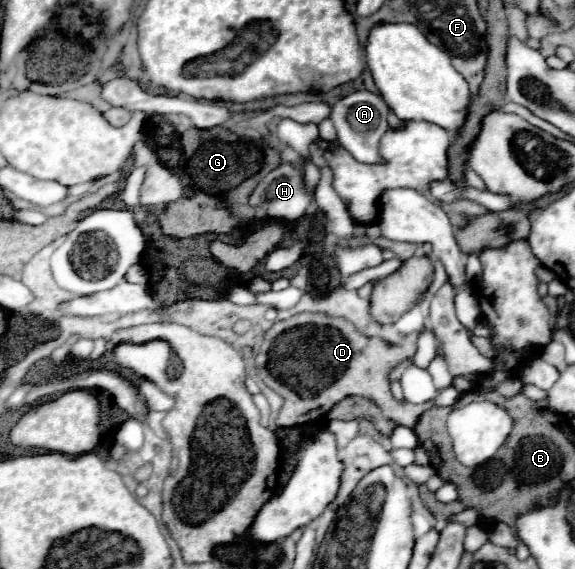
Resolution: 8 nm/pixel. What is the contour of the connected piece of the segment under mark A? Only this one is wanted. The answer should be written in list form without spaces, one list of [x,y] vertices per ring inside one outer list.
[[[355,92],[341,98],[333,106],[329,118],[337,128],[339,146],[343,146],[355,160],[365,164],[383,164],[383,158],[379,154],[379,142],[381,142],[381,132],[387,132],[387,114],[389,108],[385,106],[381,96],[371,92]]]

